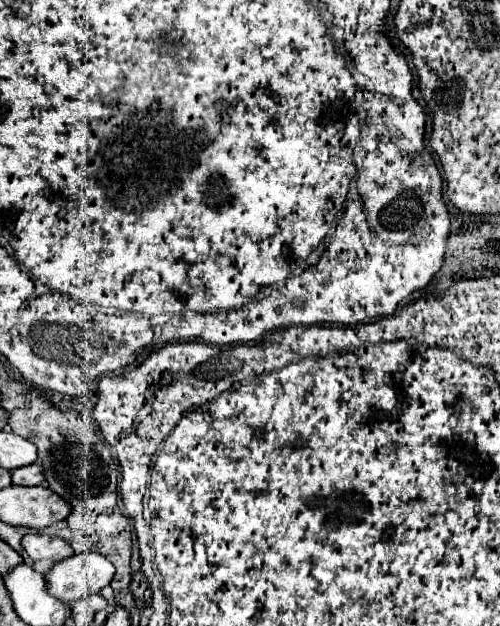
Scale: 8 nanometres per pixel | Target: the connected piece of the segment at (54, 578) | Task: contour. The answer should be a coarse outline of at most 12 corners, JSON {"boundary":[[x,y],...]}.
{"boundary":[[98,553],[56,563],[48,593],[70,603],[98,593],[114,565]]}

